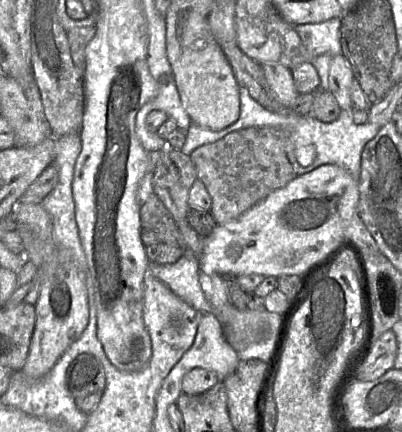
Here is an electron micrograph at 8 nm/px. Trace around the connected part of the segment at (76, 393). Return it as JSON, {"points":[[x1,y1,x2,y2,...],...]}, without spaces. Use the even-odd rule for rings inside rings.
{"points":[[91,353,76,356,67,370,65,385,75,401,93,393,103,393,106,377,98,357]]}

